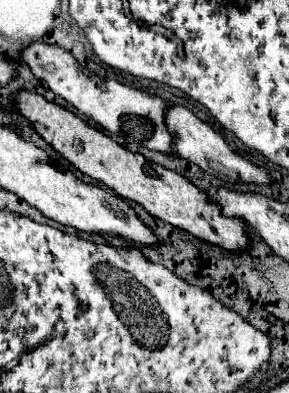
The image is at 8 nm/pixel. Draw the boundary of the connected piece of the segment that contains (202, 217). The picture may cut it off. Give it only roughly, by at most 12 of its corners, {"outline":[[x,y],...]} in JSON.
{"outline":[[16,107],[76,169],[152,217],[228,251],[248,225],[180,173],[120,147],[72,111]]}

